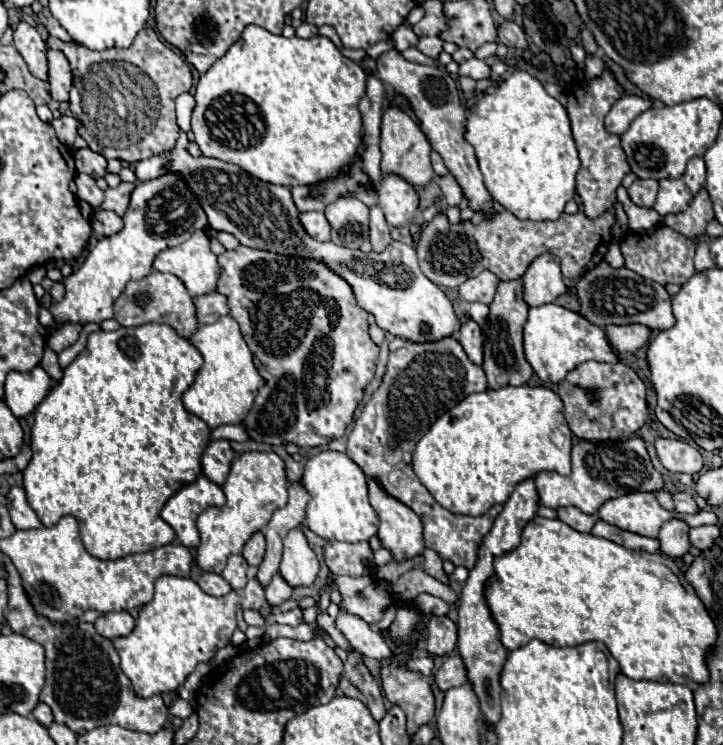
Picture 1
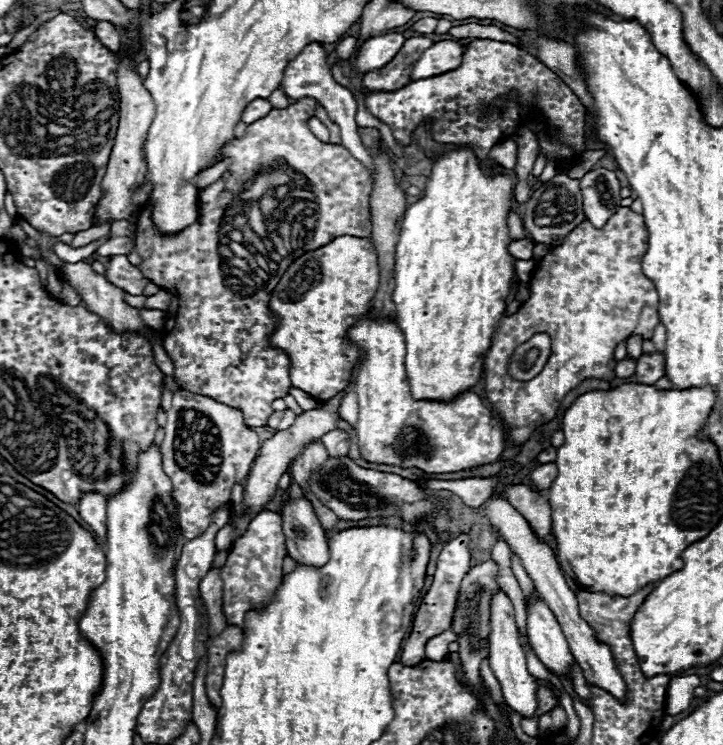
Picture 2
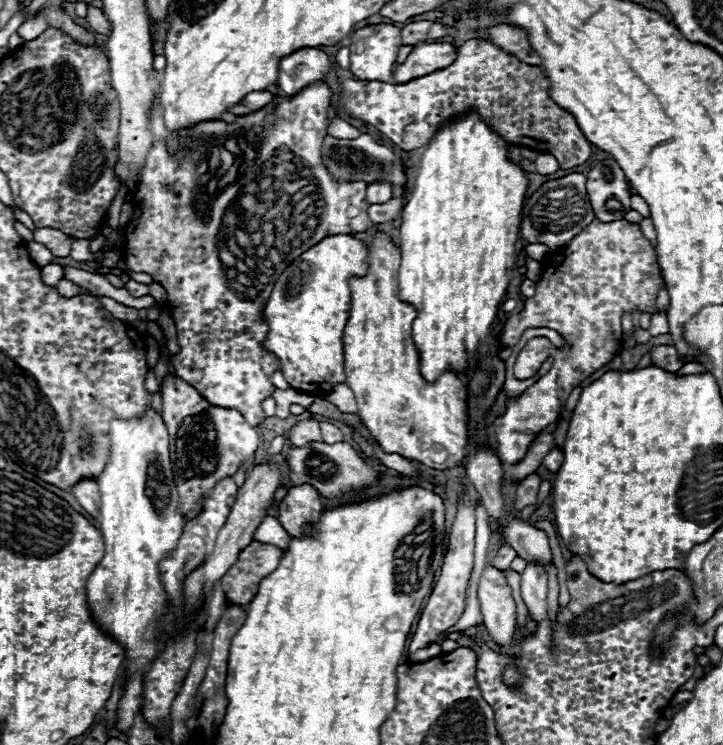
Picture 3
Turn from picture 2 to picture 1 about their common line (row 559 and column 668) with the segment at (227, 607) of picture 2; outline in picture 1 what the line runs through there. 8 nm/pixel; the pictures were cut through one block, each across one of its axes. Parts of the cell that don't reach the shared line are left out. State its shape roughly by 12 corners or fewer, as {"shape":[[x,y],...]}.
{"shape":[[668,226],[620,242],[626,268],[666,284],[696,272],[696,242]]}

